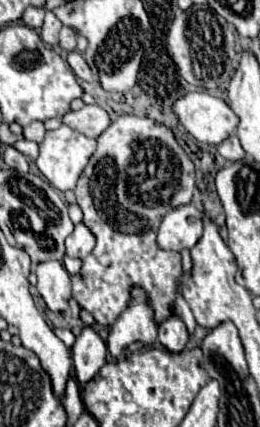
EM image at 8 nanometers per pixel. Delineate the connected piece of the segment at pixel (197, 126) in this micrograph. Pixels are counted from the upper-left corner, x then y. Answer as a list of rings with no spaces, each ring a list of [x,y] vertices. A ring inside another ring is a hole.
[[[207,92],[183,96],[173,104],[173,110],[191,136],[213,146],[231,136],[239,124],[237,114],[225,104],[225,100]]]

